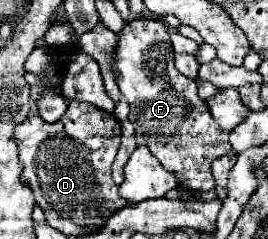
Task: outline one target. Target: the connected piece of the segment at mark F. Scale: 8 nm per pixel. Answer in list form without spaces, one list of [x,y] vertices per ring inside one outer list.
[[[143,16],[129,20],[125,30],[121,30],[121,34],[117,38],[117,48],[115,48],[115,56],[113,56],[115,82],[121,90],[121,94],[129,102],[129,108],[131,108],[129,122],[135,126],[137,142],[147,146],[151,150],[151,154],[169,172],[173,172],[177,176],[179,186],[189,188],[189,190],[197,190],[197,192],[213,190],[215,182],[213,182],[213,174],[211,174],[211,162],[231,150],[231,146],[227,142],[229,132],[225,132],[217,126],[217,122],[209,114],[209,106],[197,94],[197,82],[183,76],[175,68],[173,58],[175,58],[175,52],[171,46],[169,30],[161,20],[143,18]]]

